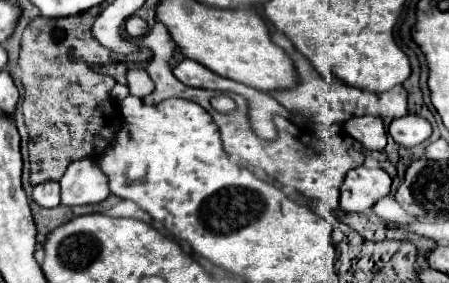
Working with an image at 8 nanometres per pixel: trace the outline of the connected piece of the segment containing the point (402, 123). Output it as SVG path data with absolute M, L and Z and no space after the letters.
M405 115L405 117L397 117L391 121L389 133L397 145L415 147L429 139L431 123L423 119L421 115Z

